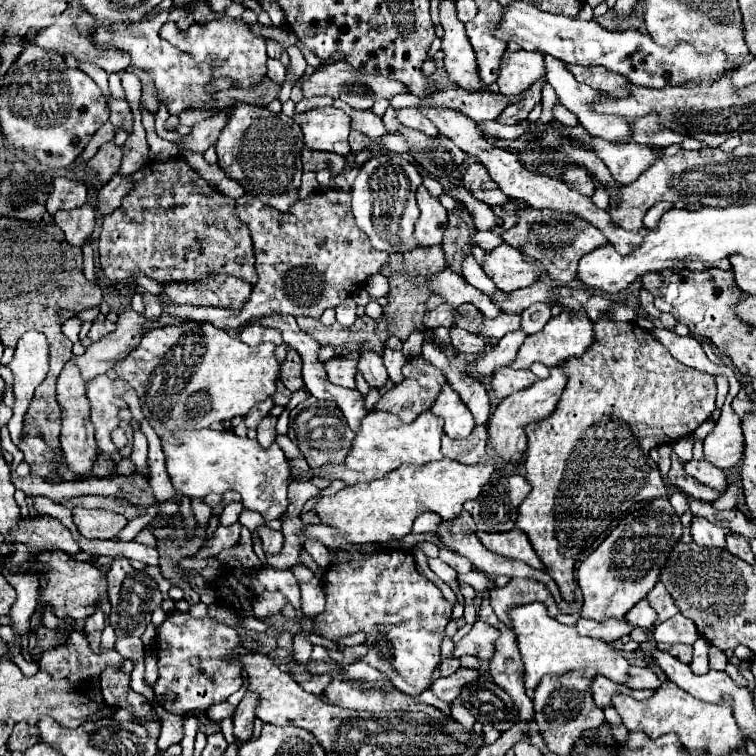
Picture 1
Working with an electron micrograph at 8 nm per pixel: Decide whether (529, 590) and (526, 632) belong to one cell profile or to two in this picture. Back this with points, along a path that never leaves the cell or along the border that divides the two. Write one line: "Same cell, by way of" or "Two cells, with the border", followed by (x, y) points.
Two cells, with the border (512, 628), (511, 618), (508, 618), (509, 611), (514, 606), (521, 606), (532, 602), (543, 603), (548, 609), (548, 614), (559, 623), (573, 625)

